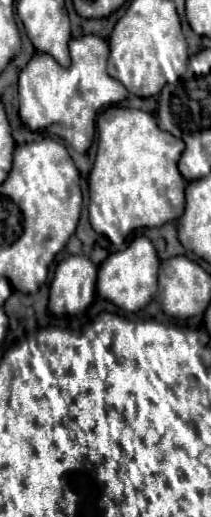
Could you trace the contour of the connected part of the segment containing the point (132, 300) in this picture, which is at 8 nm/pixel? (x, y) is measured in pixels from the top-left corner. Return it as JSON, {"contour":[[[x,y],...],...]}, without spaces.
{"contour":[[[137,237],[125,251],[117,251],[98,268],[96,291],[99,297],[111,301],[123,311],[139,311],[149,305],[157,291],[159,257],[147,237]]]}

